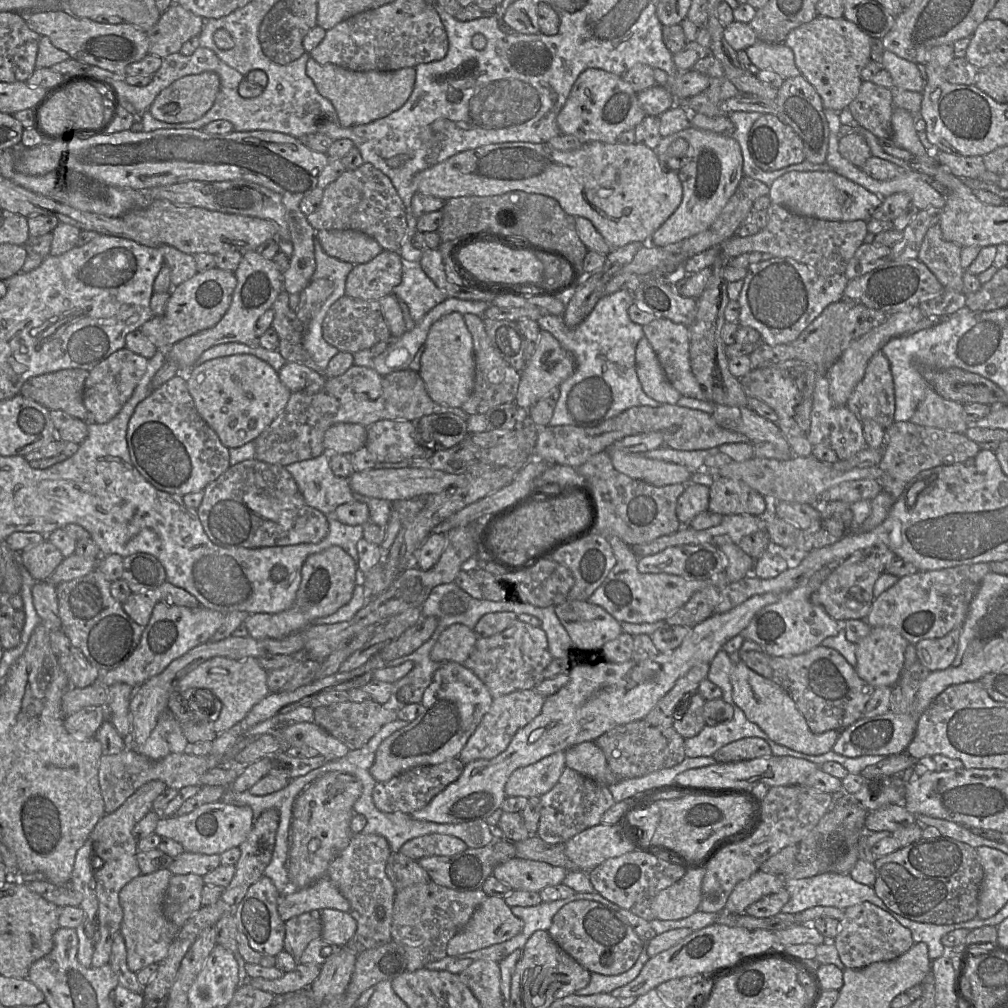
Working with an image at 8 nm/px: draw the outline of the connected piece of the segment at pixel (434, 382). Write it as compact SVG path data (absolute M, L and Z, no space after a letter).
M449 313L431 325L420 365L419 375L430 398L443 406L461 408L469 399L475 382L473 340L463 314Z

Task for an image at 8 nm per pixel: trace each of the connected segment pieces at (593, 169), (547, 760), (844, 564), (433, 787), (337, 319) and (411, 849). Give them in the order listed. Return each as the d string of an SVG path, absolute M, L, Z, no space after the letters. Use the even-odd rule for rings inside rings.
M506 142L481 146L459 152L443 162L418 172L414 178L416 192L445 201L462 196L496 196L512 191L542 194L554 198L573 217L591 221L610 245L611 250L631 242L649 244L652 234L679 207L683 187L675 172L666 172L651 148L643 144L603 143L582 144L576 150L560 151L549 142Z
M558 751L516 769L505 785L506 796L542 796L558 782L565 765L565 751Z
M885 545L869 547L855 552L841 561L822 585L811 595L813 605L821 606L836 621L864 619L874 601L873 587L885 567L897 556Z
M458 757L448 759L440 764L411 768L386 782L376 782L372 792L373 802L382 812L411 814L426 807L437 794L460 777L463 769L464 764Z
M343 295L328 310L322 323L324 340L342 352L352 354L370 349L379 342L386 342L390 330L382 315L378 300L360 300Z
M433 833L407 841L399 852L408 858L419 861L423 857L453 856L467 848L466 843L457 837Z

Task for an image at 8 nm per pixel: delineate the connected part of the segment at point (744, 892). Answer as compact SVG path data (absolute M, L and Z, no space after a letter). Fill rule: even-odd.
M758 870L735 886L728 897L725 910L733 914L743 914L751 904L765 896L778 893L783 888L785 888L783 876Z

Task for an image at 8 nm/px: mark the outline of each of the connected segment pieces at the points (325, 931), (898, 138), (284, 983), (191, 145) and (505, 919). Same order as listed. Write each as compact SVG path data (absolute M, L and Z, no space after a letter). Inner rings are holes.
M324 908L320 911L322 921L321 937L337 946L345 946L354 936L357 928L349 912Z
M893 108L892 111L892 141L917 157L928 157L928 152L919 140L915 130L915 117L905 109Z
M298 962L292 971L285 973L281 978L275 980L251 978L247 982L254 988L270 992L273 995L290 994L309 989L319 976L320 967L316 964Z
M157 129L152 131L132 131L132 130L124 130L120 132L113 132L105 135L97 135L93 136L89 139L73 139L68 142L41 142L39 145L31 147L31 148L23 148L20 144L20 151L15 153L15 169L21 173L27 175L44 175L51 171L57 169L67 169L71 171L76 171L97 179L100 182L103 182L108 185L118 186L118 187L130 187L133 189L150 189L156 186L165 186L171 185L175 183L190 181L190 180L198 180L198 181L208 181L208 182L219 182L219 181L232 181L232 180L246 180L261 186L264 186L278 194L282 197L282 203L285 207L286 211L286 220L288 223L288 228L290 232L291 242L293 244L293 253L290 257L289 267L283 273L283 289L289 294L299 294L311 281L311 277L316 269L316 261L314 254L314 237L315 237L315 229L310 225L307 221L305 214L300 210L300 202L303 198L309 195L316 187L318 183L318 177L326 165L329 163L330 157L327 153L321 153L314 151L307 146L303 145L303 143L296 137L291 136L289 134L284 134L280 132L274 131L266 131L266 130L253 130L253 131L232 131L227 134L210 134L205 132L203 129Z
M487 896L466 926L450 939L447 955L455 957L505 942L521 933L523 926L504 899Z

